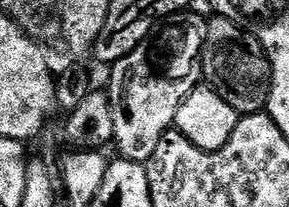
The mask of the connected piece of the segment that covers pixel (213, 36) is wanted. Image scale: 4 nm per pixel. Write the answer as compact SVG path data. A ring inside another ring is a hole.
M222 17L207 19L207 38L203 40L203 79L241 117L266 112L271 96L271 63L263 47L249 32Z

